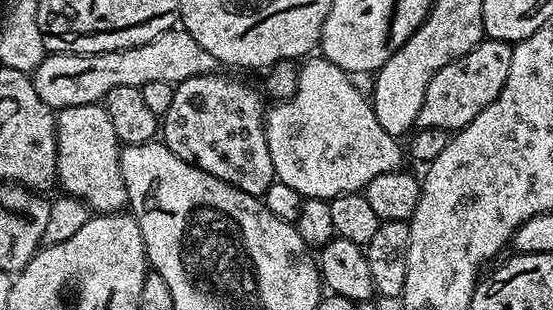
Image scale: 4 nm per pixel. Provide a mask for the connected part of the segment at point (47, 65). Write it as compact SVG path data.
M171 29L152 37L139 47L119 51L105 51L91 55L50 53L32 72L34 88L40 93L40 101L51 109L102 103L116 85L143 87L148 81L168 81L175 85L188 81L188 77L208 75L215 70L216 61L196 37L184 29Z

